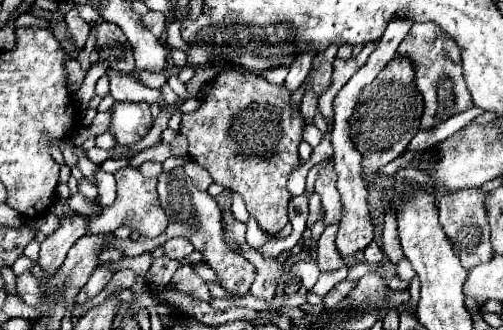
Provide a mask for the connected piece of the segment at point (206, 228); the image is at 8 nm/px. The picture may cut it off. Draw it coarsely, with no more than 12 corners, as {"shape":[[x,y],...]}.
{"shape":[[184,169],[158,177],[168,237],[186,237],[244,297],[256,267],[224,241],[220,209]]}

